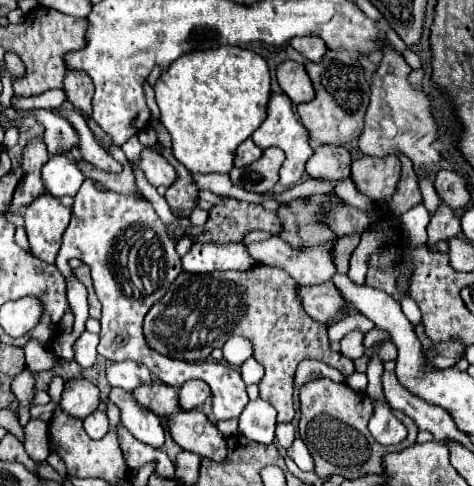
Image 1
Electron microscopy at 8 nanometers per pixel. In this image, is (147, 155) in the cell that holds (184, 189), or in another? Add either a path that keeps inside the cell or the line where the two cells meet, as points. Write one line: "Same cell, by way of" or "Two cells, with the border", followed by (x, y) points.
Two cells, with the border (162, 154), (169, 163), (173, 164), (178, 173), (177, 182), (168, 188)

